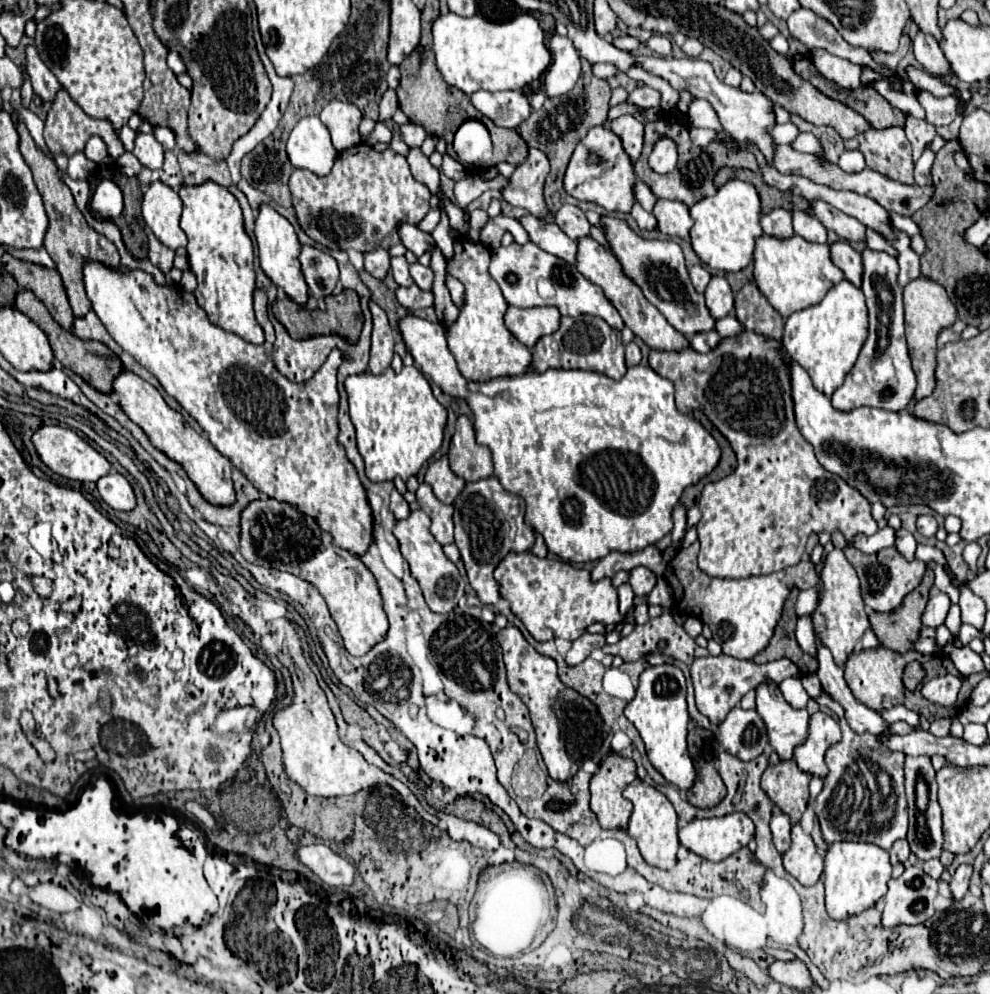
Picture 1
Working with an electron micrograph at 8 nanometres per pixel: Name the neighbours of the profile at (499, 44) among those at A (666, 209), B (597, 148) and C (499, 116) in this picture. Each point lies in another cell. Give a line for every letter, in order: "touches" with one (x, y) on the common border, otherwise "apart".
A: apart
B: apart
C: touches (497, 90)

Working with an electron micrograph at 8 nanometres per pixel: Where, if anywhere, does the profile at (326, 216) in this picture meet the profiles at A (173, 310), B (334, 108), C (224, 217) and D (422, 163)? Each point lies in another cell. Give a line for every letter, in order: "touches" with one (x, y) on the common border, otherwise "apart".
A: apart
B: touches (350, 146)
C: apart
D: touches (415, 177)

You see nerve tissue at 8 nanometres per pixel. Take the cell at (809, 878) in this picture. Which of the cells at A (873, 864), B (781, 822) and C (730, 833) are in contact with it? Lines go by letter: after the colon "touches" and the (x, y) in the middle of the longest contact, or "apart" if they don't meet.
A: touches (823, 865)
B: touches (790, 839)
C: apart

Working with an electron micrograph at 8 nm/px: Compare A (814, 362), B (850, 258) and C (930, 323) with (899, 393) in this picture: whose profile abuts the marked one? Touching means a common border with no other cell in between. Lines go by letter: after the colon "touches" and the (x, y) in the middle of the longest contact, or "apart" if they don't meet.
A: touches (863, 343)
B: touches (862, 269)
C: touches (907, 345)

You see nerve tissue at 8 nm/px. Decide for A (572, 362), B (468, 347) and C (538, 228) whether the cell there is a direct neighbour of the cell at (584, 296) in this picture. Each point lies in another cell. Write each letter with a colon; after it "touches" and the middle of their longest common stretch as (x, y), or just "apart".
A: touches (594, 315)
B: touches (495, 280)
C: touches (551, 253)

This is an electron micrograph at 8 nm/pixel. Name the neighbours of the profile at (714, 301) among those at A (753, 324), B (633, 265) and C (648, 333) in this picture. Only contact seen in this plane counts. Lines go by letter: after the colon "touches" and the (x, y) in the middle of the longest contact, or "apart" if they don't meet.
A: touches (733, 303)
B: touches (707, 307)
C: apart

